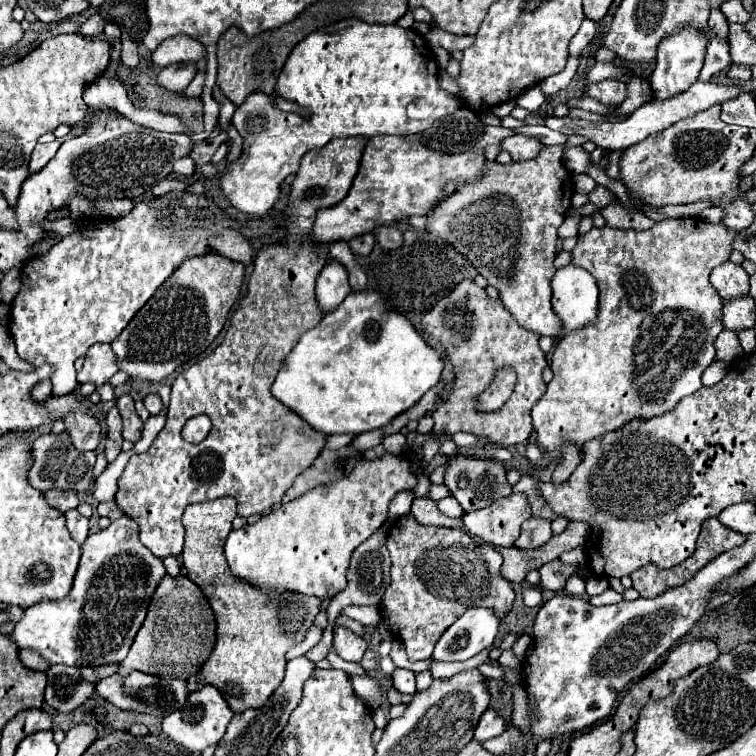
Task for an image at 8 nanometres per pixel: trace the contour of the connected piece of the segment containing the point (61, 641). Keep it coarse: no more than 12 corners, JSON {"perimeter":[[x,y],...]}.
{"perimeter":[[128,516],[90,534],[72,592],[24,610],[48,664],[122,662],[162,560]]}

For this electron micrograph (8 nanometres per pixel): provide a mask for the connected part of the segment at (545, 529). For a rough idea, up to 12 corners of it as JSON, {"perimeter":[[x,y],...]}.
{"perimeter":[[528,518],[516,548],[538,548],[552,538],[550,522]]}

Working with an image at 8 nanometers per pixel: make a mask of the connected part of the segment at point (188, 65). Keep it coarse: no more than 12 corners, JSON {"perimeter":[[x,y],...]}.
{"perimeter":[[194,62],[160,70],[156,82],[168,92],[182,92],[196,76]]}

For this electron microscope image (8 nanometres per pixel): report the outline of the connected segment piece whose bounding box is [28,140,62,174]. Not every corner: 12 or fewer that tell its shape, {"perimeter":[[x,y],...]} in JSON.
{"perimeter":[[60,140],[36,144],[30,160],[30,174],[50,162]]}

